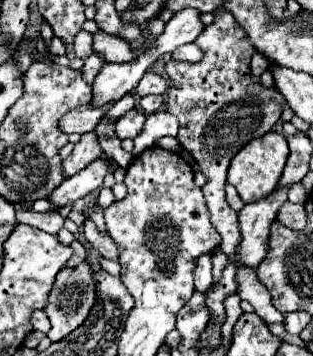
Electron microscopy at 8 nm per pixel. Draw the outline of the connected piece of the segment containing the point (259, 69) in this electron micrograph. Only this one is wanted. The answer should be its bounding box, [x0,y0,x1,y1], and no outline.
[251,52,269,80]

